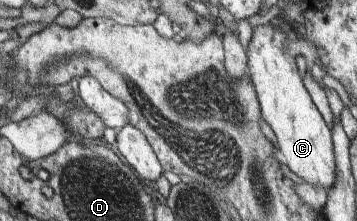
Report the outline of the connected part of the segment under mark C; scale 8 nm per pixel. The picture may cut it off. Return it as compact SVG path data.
M276 20L264 26L256 26L253 31L247 52L248 72L261 116L277 138L279 160L304 182L328 192L336 184L336 154L332 132L304 87L295 58L284 52L286 29Z

